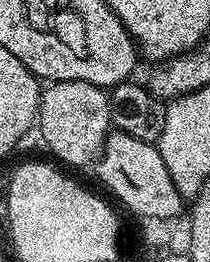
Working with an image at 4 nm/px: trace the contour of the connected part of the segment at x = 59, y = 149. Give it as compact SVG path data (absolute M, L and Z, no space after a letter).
M85 81L48 82L39 97L38 129L43 134L44 145L60 159L60 164L85 166L102 151L103 143L112 130L108 92Z

